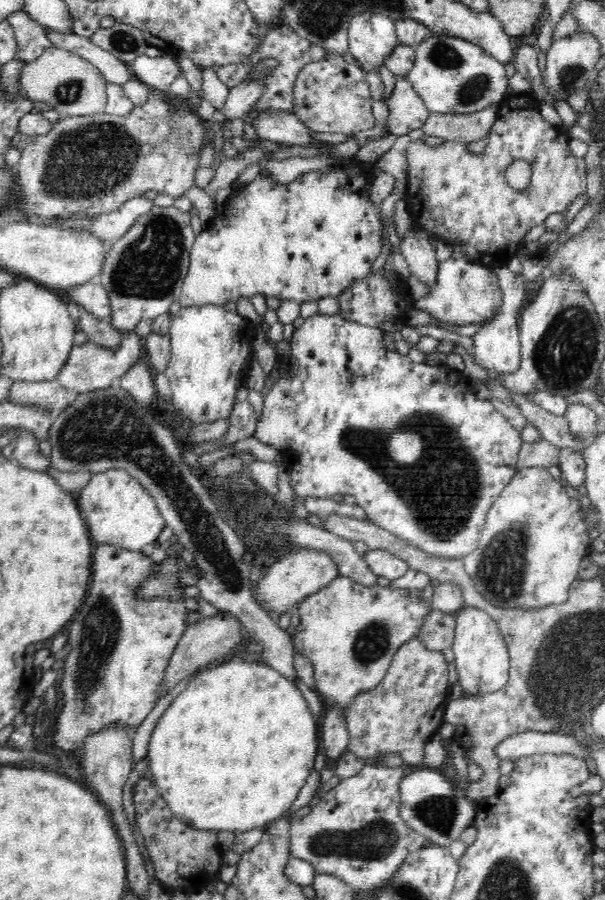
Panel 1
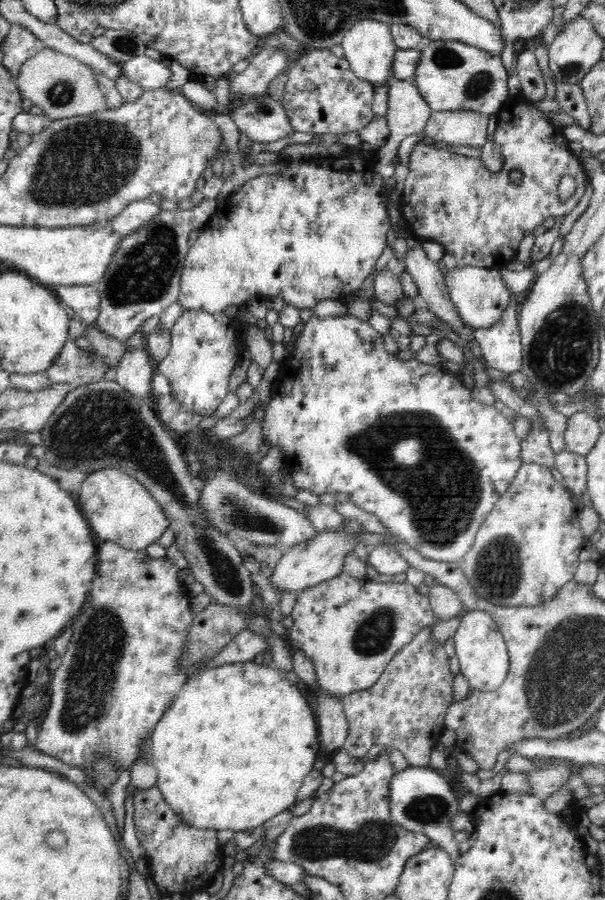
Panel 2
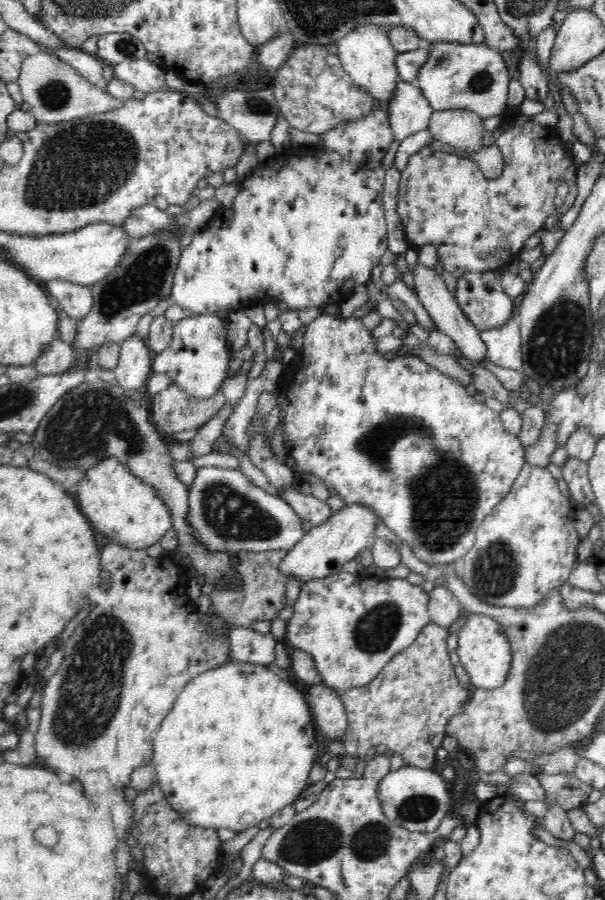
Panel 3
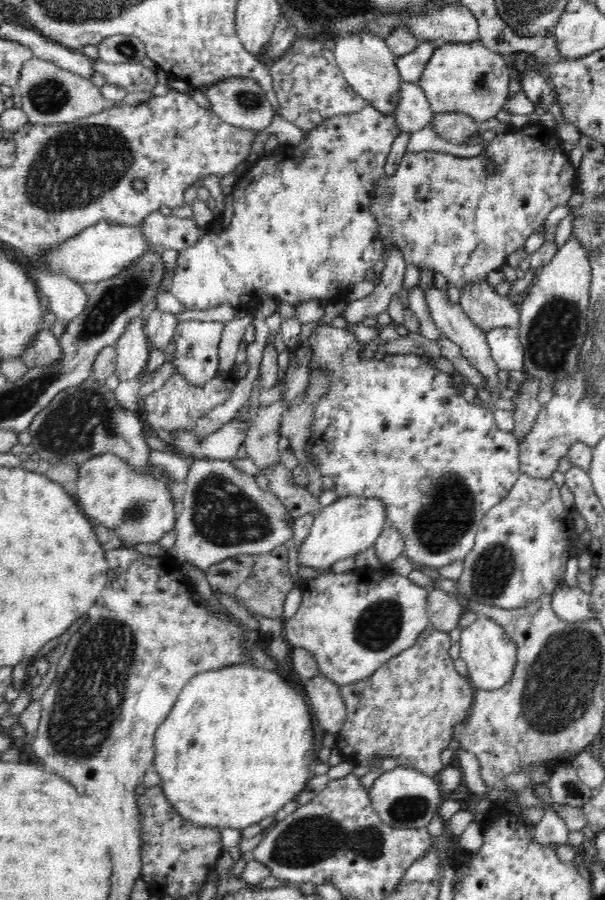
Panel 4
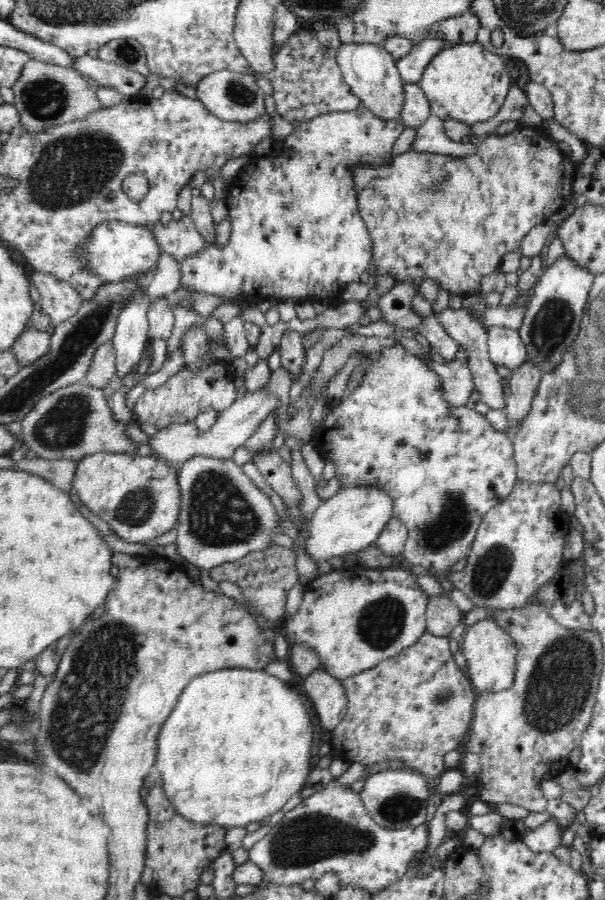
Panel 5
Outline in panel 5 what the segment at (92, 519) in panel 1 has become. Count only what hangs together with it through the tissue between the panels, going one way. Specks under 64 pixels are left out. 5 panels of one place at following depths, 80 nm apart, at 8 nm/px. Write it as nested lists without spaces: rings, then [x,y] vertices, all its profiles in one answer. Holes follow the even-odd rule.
[[[98,452],[77,462],[72,486],[82,504],[107,522],[118,537],[143,544],[176,528],[181,503],[176,469],[176,464],[162,457]]]

